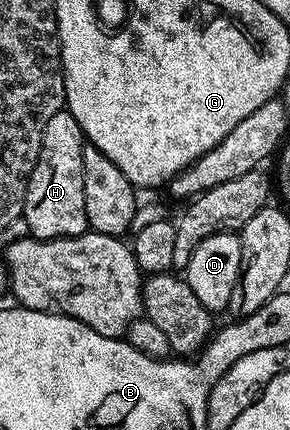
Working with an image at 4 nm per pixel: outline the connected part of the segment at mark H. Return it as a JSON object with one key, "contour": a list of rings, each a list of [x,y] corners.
{"contour":[[[68,111],[51,115],[43,131],[43,143],[37,156],[29,189],[25,192],[25,219],[32,236],[40,241],[56,237],[77,237],[86,232],[85,200],[83,199],[83,151],[86,147],[79,123]]]}

